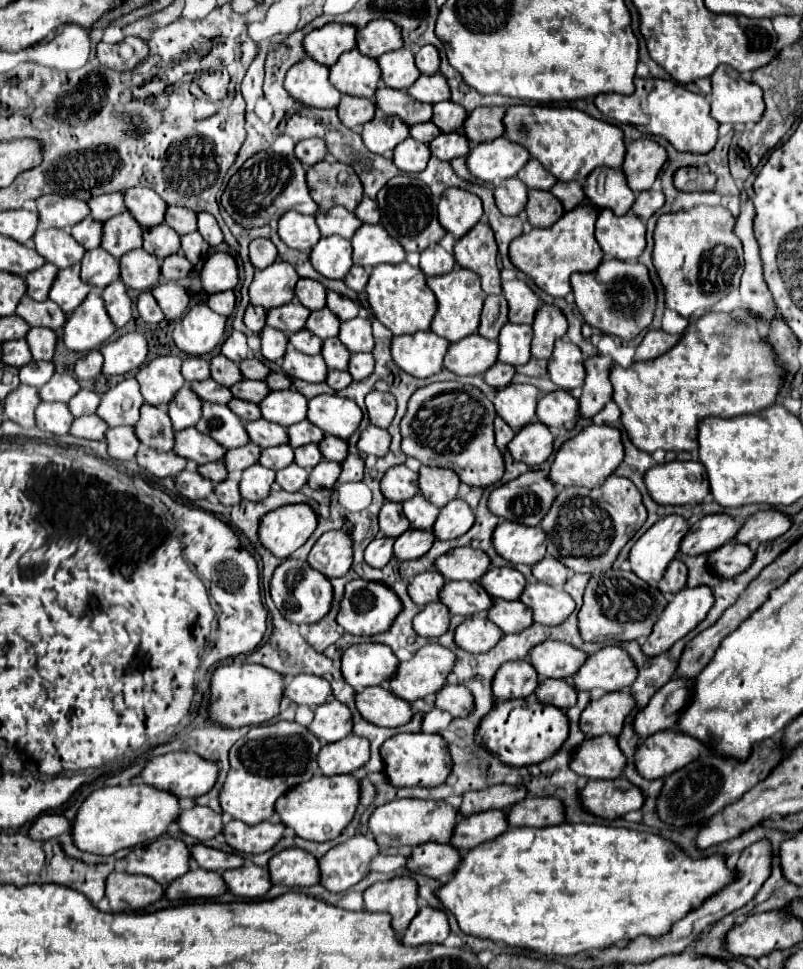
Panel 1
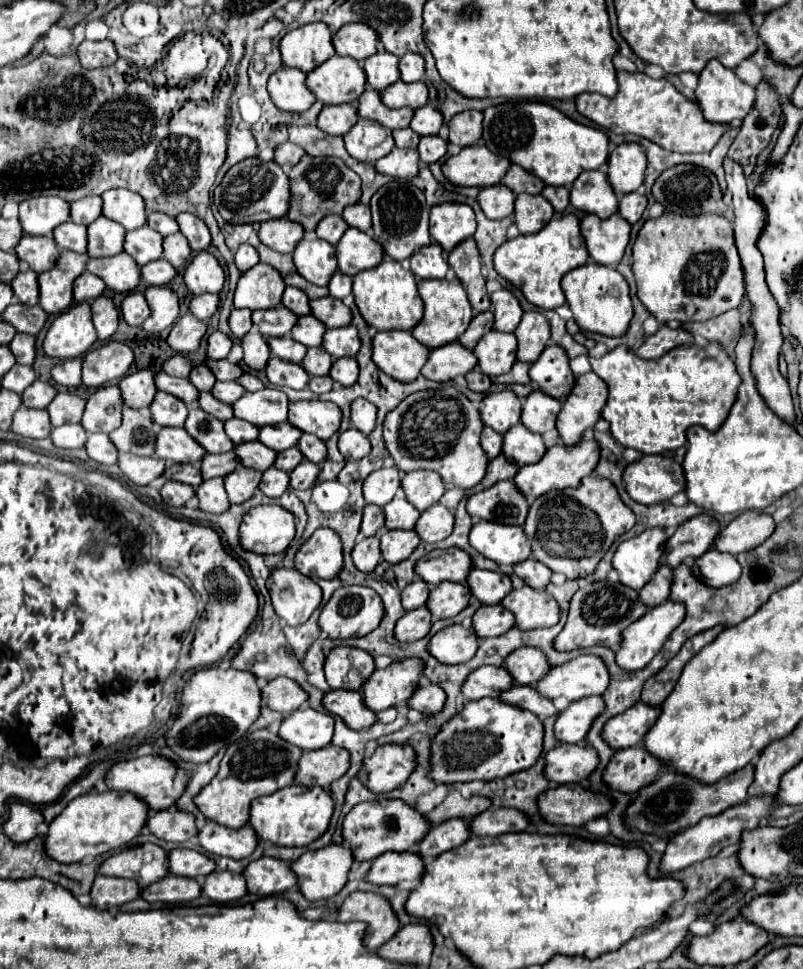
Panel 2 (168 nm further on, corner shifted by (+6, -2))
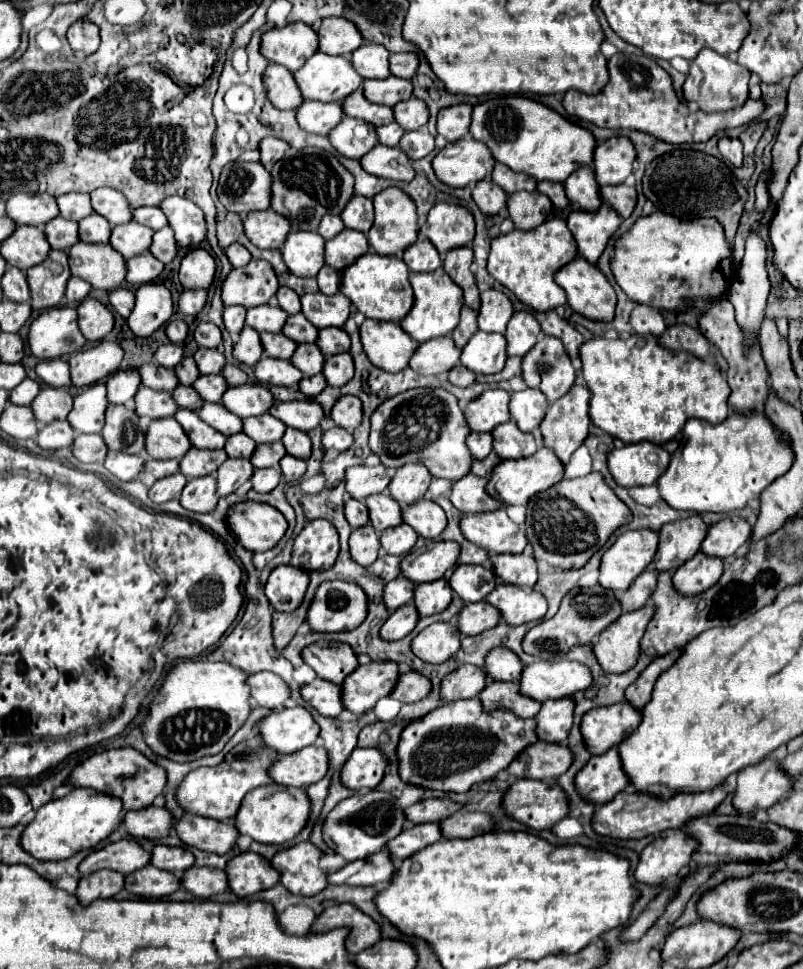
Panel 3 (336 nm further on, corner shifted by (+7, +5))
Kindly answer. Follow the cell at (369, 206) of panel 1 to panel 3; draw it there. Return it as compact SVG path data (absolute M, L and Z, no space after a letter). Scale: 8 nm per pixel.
M354 195L354 197L348 201L348 205L344 207L344 211L342 211L340 217L344 219L344 225L346 225L348 229L356 229L356 231L366 233L366 231L372 227L372 217L374 217L372 199Z

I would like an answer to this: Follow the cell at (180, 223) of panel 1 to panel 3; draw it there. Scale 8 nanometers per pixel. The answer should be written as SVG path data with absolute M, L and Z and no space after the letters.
M136 207L136 209L132 209L132 217L138 223L142 223L142 225L154 229L154 231L158 231L158 229L168 225L164 213L160 213L158 207Z

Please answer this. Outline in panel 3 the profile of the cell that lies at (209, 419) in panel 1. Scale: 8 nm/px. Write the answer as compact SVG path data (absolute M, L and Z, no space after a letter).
M178 409L178 413L174 417L186 431L188 439L192 441L192 447L196 447L196 449L224 449L226 437L222 433L216 433L216 429L212 429L210 425L204 425L196 411Z

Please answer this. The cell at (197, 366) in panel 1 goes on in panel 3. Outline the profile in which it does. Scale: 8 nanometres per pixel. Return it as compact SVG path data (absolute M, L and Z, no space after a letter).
M176 343L160 345L160 347L156 349L156 355L154 355L156 363L162 365L162 367L176 367L182 357L184 357L184 351L182 351L182 347L176 345Z

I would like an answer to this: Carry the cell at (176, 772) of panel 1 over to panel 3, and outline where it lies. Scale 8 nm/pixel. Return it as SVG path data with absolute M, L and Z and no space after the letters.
M122 747L122 749L106 749L102 753L84 759L80 765L72 769L68 783L74 787L86 787L118 797L122 801L124 811L128 811L152 805L152 801L162 793L166 785L166 771L156 763L152 763L148 757L144 757L140 751L132 747Z

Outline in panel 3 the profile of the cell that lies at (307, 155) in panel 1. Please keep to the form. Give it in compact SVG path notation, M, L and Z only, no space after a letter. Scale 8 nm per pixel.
M266 137L260 141L258 149L260 149L260 163L266 169L270 169L280 157L284 157L284 151L288 149L288 145L284 145L284 141L280 141L276 137Z

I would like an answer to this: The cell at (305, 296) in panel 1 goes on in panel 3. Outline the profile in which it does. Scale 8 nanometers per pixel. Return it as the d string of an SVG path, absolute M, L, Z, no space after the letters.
M280 287L278 293L276 293L276 299L278 299L278 305L288 313L288 315L294 315L294 313L300 313L300 297L296 291L288 289L288 287Z

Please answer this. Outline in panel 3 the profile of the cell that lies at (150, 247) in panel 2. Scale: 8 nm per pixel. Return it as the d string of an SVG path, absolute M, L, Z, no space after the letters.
M130 221L126 225L118 225L112 229L110 233L110 245L124 257L136 257L140 253L146 253L148 251L148 245L152 243L152 235L154 231L136 223L136 221Z

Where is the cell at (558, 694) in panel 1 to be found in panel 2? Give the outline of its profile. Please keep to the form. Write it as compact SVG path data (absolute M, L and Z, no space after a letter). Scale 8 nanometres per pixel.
M515 684L515 688L503 692L499 698L503 702L507 702L507 704L515 704L519 708L531 710L539 718L547 718L547 716L555 716L557 714L553 702L549 702L549 698L541 696L535 686L519 686L519 684Z

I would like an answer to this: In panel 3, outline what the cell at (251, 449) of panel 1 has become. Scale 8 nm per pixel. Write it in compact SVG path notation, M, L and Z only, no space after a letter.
M190 449L184 459L180 459L180 473L186 477L200 477L200 475L212 475L224 461L226 461L224 449L220 451L204 451L204 449Z

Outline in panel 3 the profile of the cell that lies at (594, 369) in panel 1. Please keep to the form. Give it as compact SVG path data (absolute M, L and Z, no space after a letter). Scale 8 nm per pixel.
M574 385L560 401L550 405L544 421L540 423L544 445L556 453L562 465L570 461L572 453L588 437L588 401L588 389Z

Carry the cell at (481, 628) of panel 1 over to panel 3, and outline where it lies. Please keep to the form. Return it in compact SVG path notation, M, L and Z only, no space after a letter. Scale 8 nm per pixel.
M432 623L412 641L412 653L426 663L444 663L460 649L460 633L450 623Z

